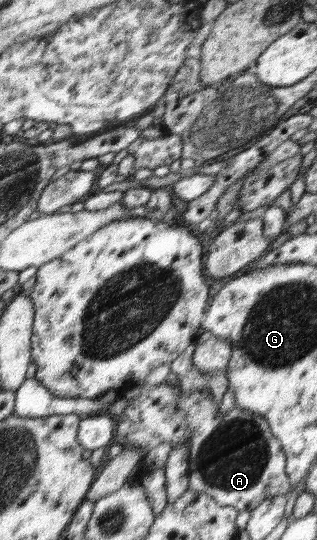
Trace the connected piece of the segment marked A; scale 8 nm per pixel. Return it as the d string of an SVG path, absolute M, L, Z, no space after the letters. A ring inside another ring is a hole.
M168 382L158 385L143 385L141 393L128 401L123 412L115 416L115 433L113 443L125 447L142 447L145 452L151 451L162 443L178 445L186 441L189 448L189 485L188 489L204 492L213 497L221 506L230 506L240 511L251 511L265 499L277 495L288 496L289 481L285 473L286 455L282 443L270 432L267 420L249 410L240 410L234 406L229 415L221 416L218 403L212 393L205 390L184 394L180 385L173 386Z

